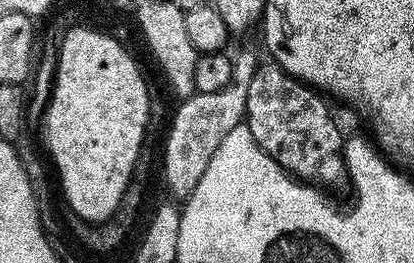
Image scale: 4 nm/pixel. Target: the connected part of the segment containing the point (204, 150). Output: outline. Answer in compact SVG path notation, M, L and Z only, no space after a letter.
M241 50L232 55L233 84L219 92L193 93L190 98L180 103L181 107L173 114L173 123L169 126L169 135L165 138L165 182L177 200L184 200L195 192L195 184L207 172L215 148L223 144L231 128L242 125L247 108L247 84L255 76L259 59L253 50Z

